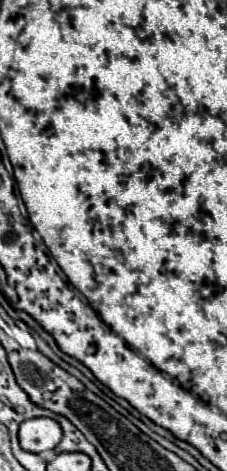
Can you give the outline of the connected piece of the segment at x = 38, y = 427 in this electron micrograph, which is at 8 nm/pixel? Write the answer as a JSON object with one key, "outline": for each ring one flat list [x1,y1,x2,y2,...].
{"outline":[[34,417,20,425,20,445,26,451,42,453,54,449,62,439,62,427,50,417]]}

